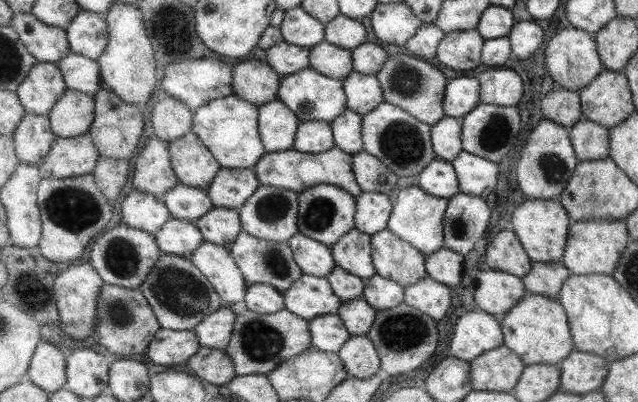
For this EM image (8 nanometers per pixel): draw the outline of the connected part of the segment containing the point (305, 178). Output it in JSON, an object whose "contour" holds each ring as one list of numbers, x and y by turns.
{"contour":[[334,147,325,153,303,153,295,148,282,152,267,152,254,166,255,173,264,185,283,187,301,194,315,184,328,183,349,190,354,197,363,191,353,171,353,155]]}

